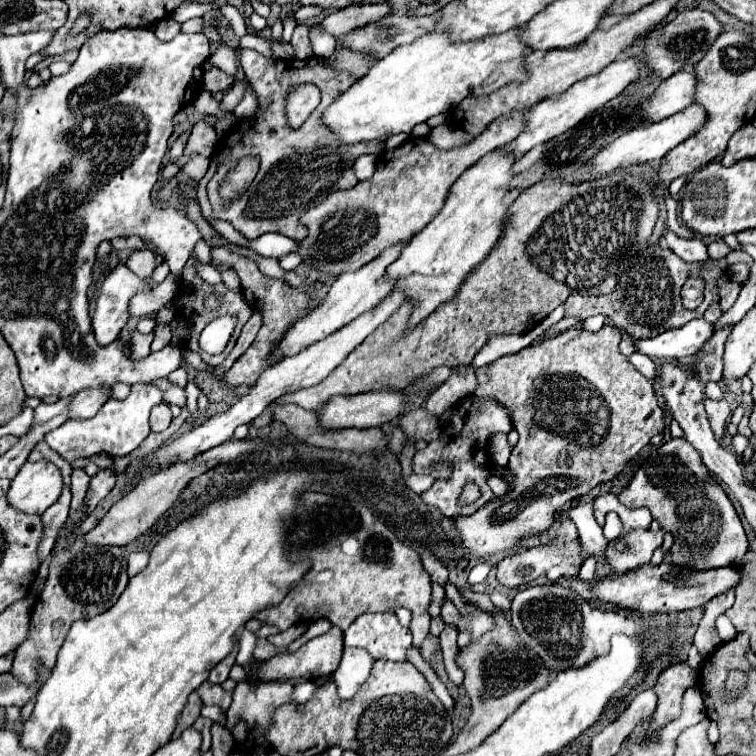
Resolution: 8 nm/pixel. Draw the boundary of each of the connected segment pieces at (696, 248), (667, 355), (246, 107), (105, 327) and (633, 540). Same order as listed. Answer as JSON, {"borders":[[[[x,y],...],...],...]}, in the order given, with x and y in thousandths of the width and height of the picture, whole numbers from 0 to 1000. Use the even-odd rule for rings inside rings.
{"borders":[[[[886,303],[878,306],[878,319],[884,321],[884,327],[907,348],[931,347],[938,339],[935,335],[935,325],[927,316],[902,316],[897,311],[892,311]]],[[[915,422],[899,435],[884,435],[862,448],[844,448],[841,464],[868,475],[902,475],[921,470],[944,443],[944,433],[934,422]]],[[[325,120],[325,128],[315,136],[310,149],[317,149],[317,157],[328,157],[341,149],[341,131],[339,131],[336,120]]],[[[167,351],[151,353],[135,372],[132,393],[127,398],[127,411],[122,419],[122,435],[132,459],[140,459],[156,448],[161,433],[172,419],[172,396],[188,382],[188,377],[190,369],[177,364]]],[[[841,700],[825,710],[807,716],[802,724],[802,739],[810,755],[831,755],[847,750],[849,745],[857,745],[865,726],[876,721],[876,710],[878,710],[876,700],[870,702]]]]}

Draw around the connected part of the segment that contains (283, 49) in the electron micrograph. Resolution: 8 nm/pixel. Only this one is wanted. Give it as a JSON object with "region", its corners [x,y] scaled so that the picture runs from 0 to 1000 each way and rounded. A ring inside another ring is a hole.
{"region":[[[357,52],[357,56],[365,78],[380,78],[388,75],[389,66],[386,65],[384,57],[378,57],[377,60],[368,60],[368,57],[365,57],[365,54],[361,52]]]}

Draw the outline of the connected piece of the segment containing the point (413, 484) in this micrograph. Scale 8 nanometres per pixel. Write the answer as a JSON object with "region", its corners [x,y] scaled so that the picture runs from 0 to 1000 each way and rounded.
{"region":[[[542,628],[542,631],[534,631],[534,636],[537,636],[537,644],[545,647],[548,652],[561,652],[574,639],[569,628]]]}

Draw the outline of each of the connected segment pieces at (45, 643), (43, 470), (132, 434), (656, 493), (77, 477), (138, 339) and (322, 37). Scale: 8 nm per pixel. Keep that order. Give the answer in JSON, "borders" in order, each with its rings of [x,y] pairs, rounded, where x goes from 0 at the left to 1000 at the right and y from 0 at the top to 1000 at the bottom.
{"borders":[[[[98,694],[93,708],[101,708],[98,718],[87,724],[87,708],[77,710],[66,750],[63,750],[63,763],[58,771],[58,779],[50,790],[50,800],[45,800],[42,819],[40,819],[40,835],[34,848],[19,861],[19,874],[16,874],[16,893],[21,901],[34,903],[37,909],[53,901],[50,882],[69,885],[74,877],[77,858],[85,851],[85,843],[93,832],[93,827],[101,819],[114,819],[124,816],[140,806],[146,806],[161,782],[169,774],[169,761],[167,761],[167,737],[161,724],[151,721],[119,721],[111,716],[111,705],[106,702],[106,694]]],[[[66,610],[32,612],[16,634],[11,660],[32,679],[58,679],[85,647],[79,620]]],[[[175,509],[175,520],[156,530],[143,528],[140,536],[119,554],[90,554],[77,567],[69,567],[58,575],[58,583],[79,599],[87,610],[101,610],[108,604],[119,604],[127,599],[143,599],[146,604],[161,604],[175,599],[198,573],[196,549],[204,536],[214,530],[214,520],[204,509]]],[[[886,581],[870,591],[817,657],[831,671],[860,673],[876,700],[892,708],[886,726],[889,745],[918,753],[966,750],[976,747],[976,739],[989,729],[989,713],[974,673],[958,647],[937,626],[926,599],[907,581]]],[[[108,620],[95,623],[95,634],[93,634],[93,649],[95,649],[93,681],[101,681],[103,676],[108,676],[108,665],[111,665],[114,649],[116,649],[116,639],[119,639],[119,631]]],[[[183,438],[177,440],[177,446],[172,448],[172,459],[175,459],[175,472],[177,475],[190,475],[198,470],[198,454],[202,452],[204,440],[198,443],[185,443]]],[[[413,41],[410,44],[410,57],[413,57],[413,65],[415,65],[415,73],[421,75],[437,75],[444,65],[444,52],[439,46],[431,46],[431,44],[423,44],[423,41]]]]}

